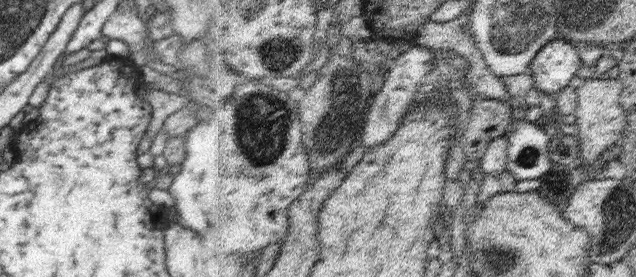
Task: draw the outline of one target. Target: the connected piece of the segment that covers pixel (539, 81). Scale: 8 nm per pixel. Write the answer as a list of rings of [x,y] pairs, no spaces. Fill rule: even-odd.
[[[557,38],[537,55],[531,71],[535,75],[537,88],[554,97],[576,83],[577,72],[584,65],[582,51],[571,44],[571,39]]]

